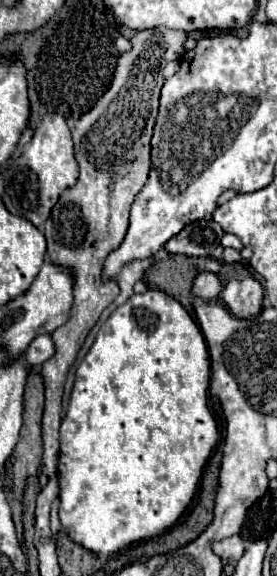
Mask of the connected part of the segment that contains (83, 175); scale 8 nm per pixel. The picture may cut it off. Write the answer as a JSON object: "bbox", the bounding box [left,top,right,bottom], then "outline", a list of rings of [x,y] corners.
{"bbox":[41,27,185,477],"outline":[[[167,27],[139,31],[131,43],[133,49],[121,53],[117,59],[117,71],[109,91],[97,101],[97,105],[85,113],[75,129],[75,159],[79,165],[79,177],[53,207],[45,221],[47,253],[53,263],[73,269],[73,309],[71,319],[53,331],[55,357],[41,367],[45,387],[45,411],[43,411],[43,463],[41,471],[47,477],[57,473],[59,457],[59,423],[61,423],[61,397],[63,385],[87,333],[99,321],[103,309],[119,295],[115,279],[101,281],[101,265],[105,257],[115,251],[129,227],[129,213],[137,193],[145,187],[151,169],[151,135],[159,105],[159,91],[163,85],[161,65],[169,59],[183,55],[185,31],[173,31]]]}

